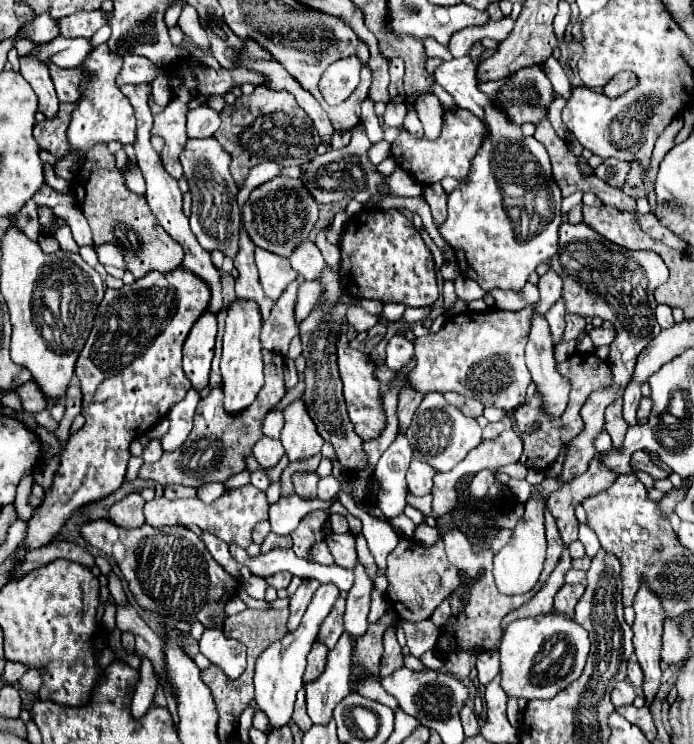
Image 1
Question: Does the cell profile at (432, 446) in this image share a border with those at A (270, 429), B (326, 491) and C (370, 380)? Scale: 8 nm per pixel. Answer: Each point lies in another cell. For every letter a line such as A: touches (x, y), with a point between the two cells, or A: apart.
A: apart
B: apart
C: apart

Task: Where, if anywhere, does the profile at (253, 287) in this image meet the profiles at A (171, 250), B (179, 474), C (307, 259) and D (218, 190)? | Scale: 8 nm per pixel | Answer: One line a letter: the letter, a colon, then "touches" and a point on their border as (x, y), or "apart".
A: apart
B: apart
C: apart
D: touches (239, 243)

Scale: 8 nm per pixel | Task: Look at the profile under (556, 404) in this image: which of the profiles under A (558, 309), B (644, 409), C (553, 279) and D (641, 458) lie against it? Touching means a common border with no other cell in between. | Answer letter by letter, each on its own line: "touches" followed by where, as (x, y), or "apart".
A: touches (549, 329)
B: apart
C: touches (538, 311)
D: apart

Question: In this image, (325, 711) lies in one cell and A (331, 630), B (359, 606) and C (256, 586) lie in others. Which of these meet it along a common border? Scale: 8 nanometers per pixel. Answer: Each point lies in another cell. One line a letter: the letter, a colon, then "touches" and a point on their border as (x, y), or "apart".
A: touches (337, 642)
B: touches (349, 638)
C: apart

